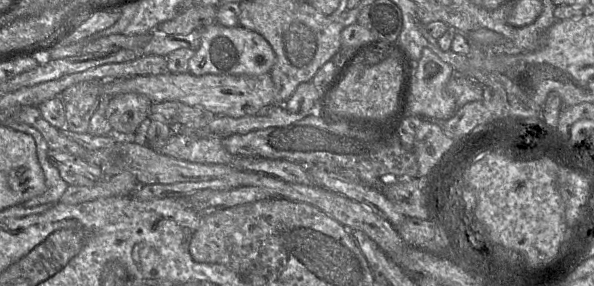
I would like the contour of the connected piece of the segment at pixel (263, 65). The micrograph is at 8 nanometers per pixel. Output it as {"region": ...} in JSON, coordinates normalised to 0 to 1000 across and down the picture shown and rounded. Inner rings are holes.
{"region":[[[362,80],[340,108],[338,157],[318,210],[318,255],[438,266],[455,255],[463,213],[460,171],[438,119],[404,87],[379,94]]]}

